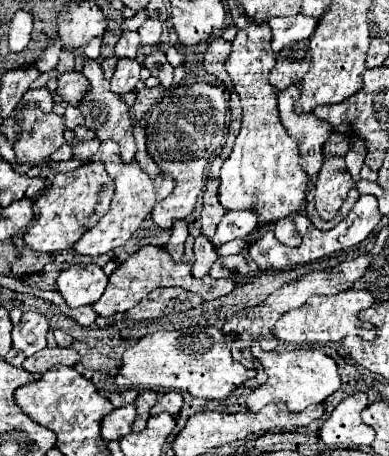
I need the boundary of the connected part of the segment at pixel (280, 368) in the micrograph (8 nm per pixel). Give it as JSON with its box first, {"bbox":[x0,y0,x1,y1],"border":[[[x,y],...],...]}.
{"bbox":[246,344,342,412],"border":[[[252,344],[254,358],[260,360],[264,372],[268,374],[266,384],[248,394],[246,404],[252,412],[260,412],[270,402],[284,402],[290,412],[300,412],[310,404],[324,402],[332,392],[336,392],[342,384],[336,362],[326,356],[322,350],[292,350],[292,352],[264,352],[260,344]]]}

